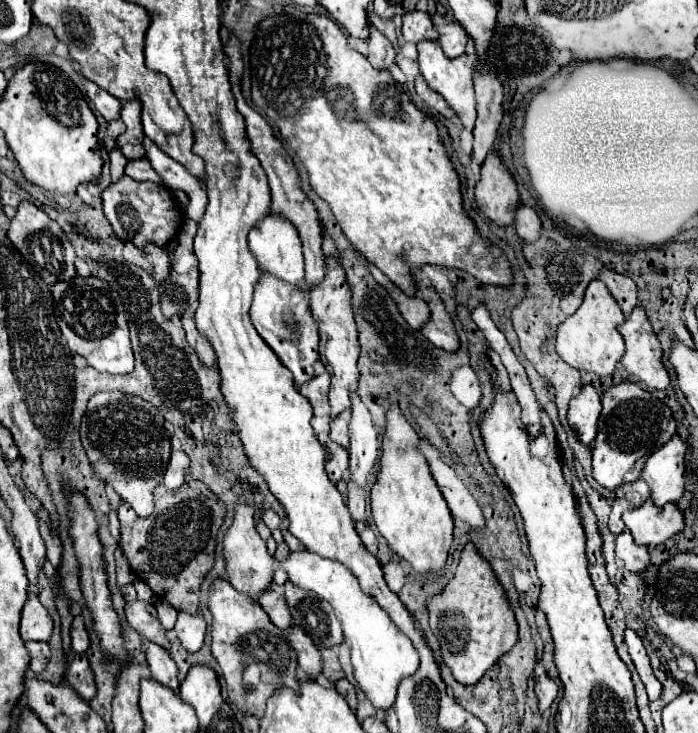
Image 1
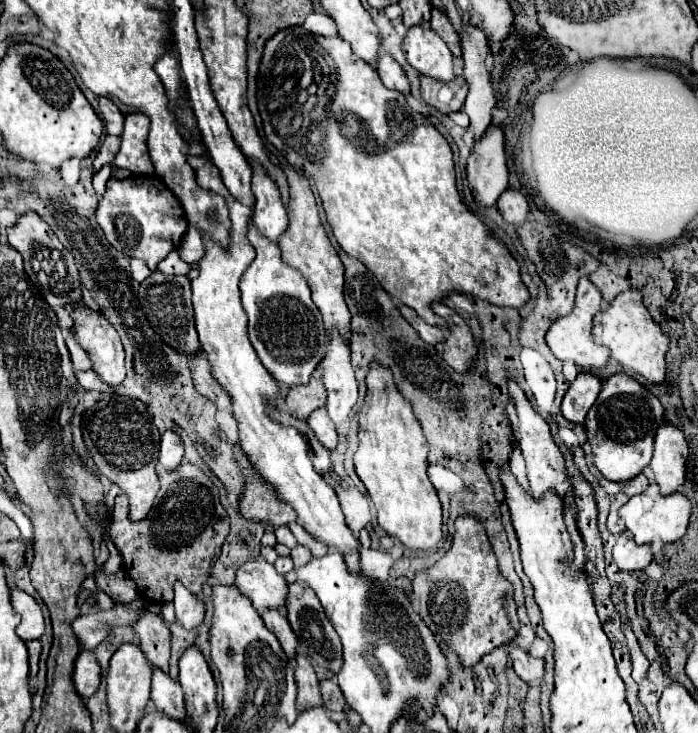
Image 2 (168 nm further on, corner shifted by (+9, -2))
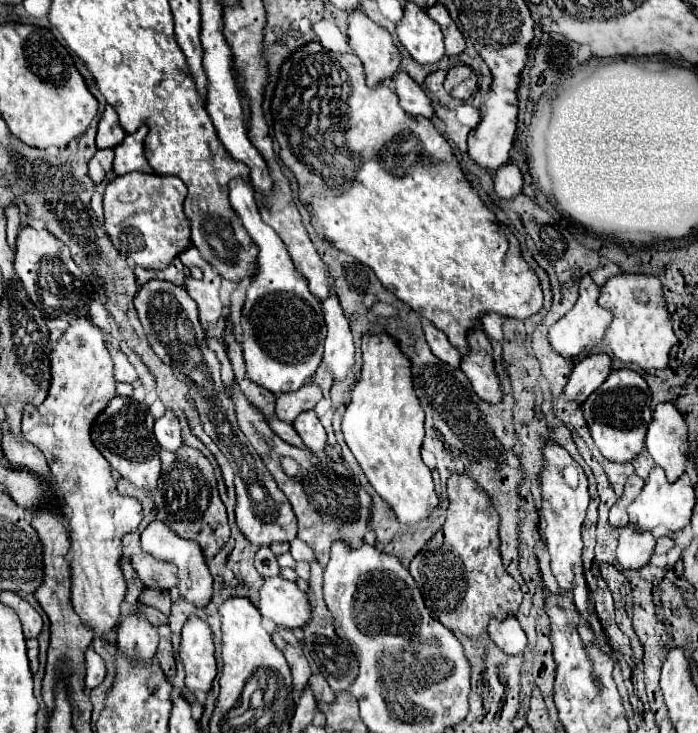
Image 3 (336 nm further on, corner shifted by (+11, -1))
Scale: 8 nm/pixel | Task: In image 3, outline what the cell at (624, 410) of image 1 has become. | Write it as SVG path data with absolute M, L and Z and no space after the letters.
M613 370L609 378L583 402L583 412L591 436L601 454L611 462L631 462L645 446L647 424L651 420L651 390L635 370Z

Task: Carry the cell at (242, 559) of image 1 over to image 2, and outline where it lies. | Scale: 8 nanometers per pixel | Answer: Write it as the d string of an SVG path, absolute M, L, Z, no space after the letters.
M259 557L249 559L239 565L235 587L239 589L239 593L251 599L253 607L259 613L269 607L275 609L275 607L285 605L287 583L283 575L279 575L271 563L261 561Z

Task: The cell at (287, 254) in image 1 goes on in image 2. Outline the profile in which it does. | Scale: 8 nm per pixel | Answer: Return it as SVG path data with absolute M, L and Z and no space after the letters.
M259 165L253 167L251 189L257 199L253 211L253 223L261 235L265 235L269 241L277 241L287 231L289 217L287 211L283 209L277 185L269 179L269 175Z

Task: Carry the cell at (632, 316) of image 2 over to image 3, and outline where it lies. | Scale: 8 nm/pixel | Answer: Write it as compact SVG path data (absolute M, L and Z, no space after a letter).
M647 274L611 276L601 286L599 306L613 312L613 322L605 334L613 356L617 356L621 362L637 364L643 370L667 366L669 350L677 342L677 338L673 332L671 314L667 312L663 286L655 276L647 276Z

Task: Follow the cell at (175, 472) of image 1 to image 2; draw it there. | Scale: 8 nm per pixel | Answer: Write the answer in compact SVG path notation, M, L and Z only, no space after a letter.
M165 431L161 435L161 451L159 451L159 463L165 471L175 471L175 467L183 461L183 441L173 431Z

